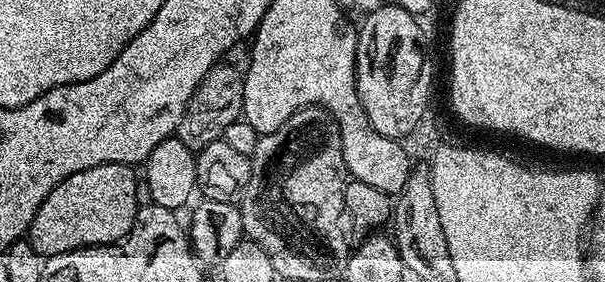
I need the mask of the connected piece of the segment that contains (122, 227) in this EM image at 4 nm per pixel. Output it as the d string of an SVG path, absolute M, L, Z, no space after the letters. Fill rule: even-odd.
M102 164L89 170L81 170L65 178L41 202L29 229L31 244L44 258L78 248L93 248L100 244L113 244L131 232L135 221L135 176L126 164Z

